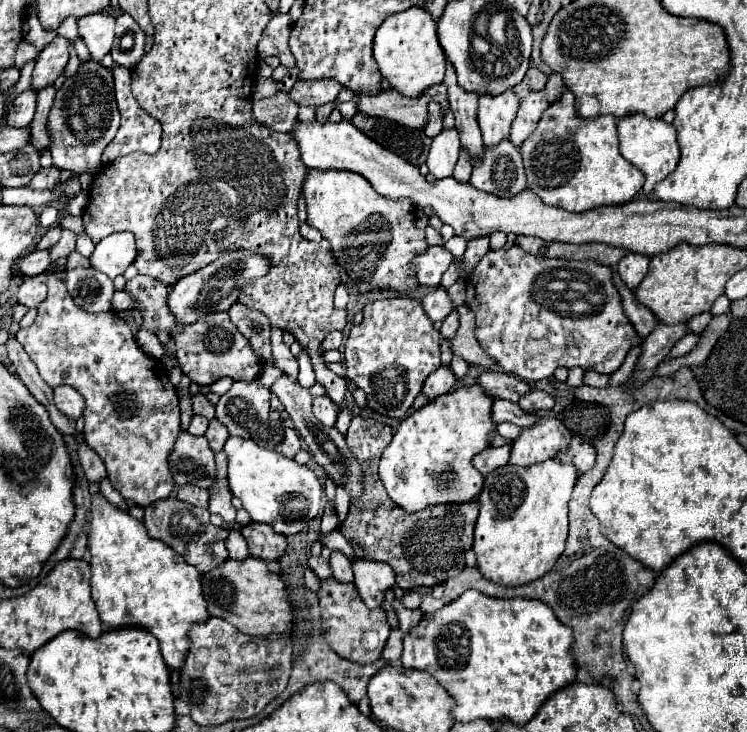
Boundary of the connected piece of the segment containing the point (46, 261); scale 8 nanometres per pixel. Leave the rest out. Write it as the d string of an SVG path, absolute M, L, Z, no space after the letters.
M35 250L17 262L17 268L23 276L37 276L51 266L49 250Z

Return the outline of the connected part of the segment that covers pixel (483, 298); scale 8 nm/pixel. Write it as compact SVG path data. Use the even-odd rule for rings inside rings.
M517 244L509 250L489 250L467 278L467 304L475 312L475 336L501 370L527 380L549 378L555 368L581 366L611 374L641 338L621 310L621 298L611 282L611 268L593 262L539 258Z

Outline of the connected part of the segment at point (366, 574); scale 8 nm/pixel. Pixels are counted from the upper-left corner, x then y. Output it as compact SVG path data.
M355 558L353 566L353 584L359 590L359 596L369 608L379 608L383 602L383 590L395 584L395 572L383 562L371 562Z

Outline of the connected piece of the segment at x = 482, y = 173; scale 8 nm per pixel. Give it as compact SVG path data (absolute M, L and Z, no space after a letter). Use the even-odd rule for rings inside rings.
M509 138L499 142L499 146L491 146L491 150L483 148L483 158L475 162L469 182L477 190L503 198L515 196L527 188L521 154L511 146Z

